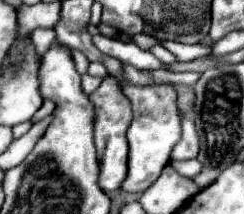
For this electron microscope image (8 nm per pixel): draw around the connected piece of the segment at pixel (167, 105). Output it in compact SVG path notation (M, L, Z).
M167 84L159 86L127 86L125 96L133 104L133 122L127 130L129 140L129 174L123 182L123 190L127 192L143 192L147 190L161 174L161 170L171 160L173 146L181 140L181 116L177 108L177 94Z

